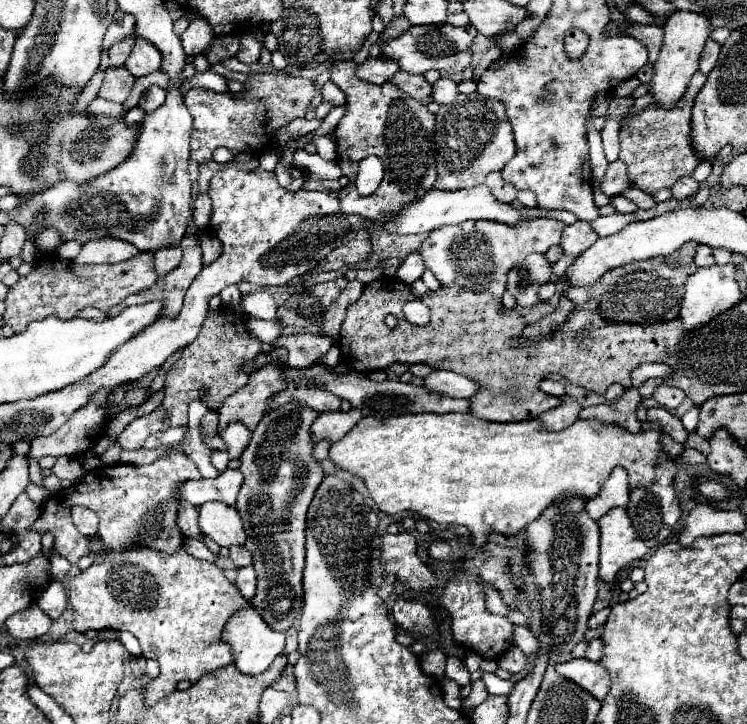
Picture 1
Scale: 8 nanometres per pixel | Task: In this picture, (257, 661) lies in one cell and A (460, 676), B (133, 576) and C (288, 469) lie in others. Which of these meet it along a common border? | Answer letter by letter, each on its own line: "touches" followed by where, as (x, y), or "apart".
A: apart
B: touches (222, 630)
C: touches (264, 620)

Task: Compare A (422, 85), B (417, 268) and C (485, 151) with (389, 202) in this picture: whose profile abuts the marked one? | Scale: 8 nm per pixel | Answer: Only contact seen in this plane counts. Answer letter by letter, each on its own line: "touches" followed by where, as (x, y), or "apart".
A: touches (404, 91)
B: apart
C: touches (434, 151)

